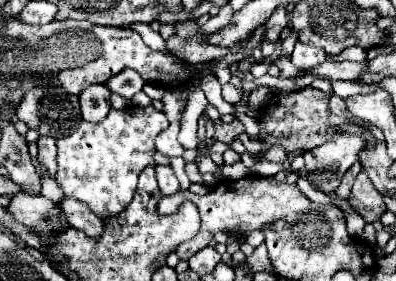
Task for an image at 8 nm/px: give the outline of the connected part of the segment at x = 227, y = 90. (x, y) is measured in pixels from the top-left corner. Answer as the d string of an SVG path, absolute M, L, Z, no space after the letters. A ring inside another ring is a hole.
M230 82L222 86L222 96L228 103L233 105L242 99L241 91L235 88Z

